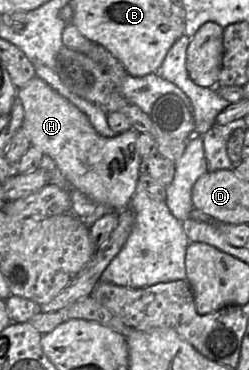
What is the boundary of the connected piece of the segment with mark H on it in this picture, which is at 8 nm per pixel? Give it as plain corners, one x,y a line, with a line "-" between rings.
36,75
17,90
17,97
24,108
22,129
31,145
49,155
76,189
116,211
129,206
140,175
137,131
129,129
114,137
100,135
85,113

